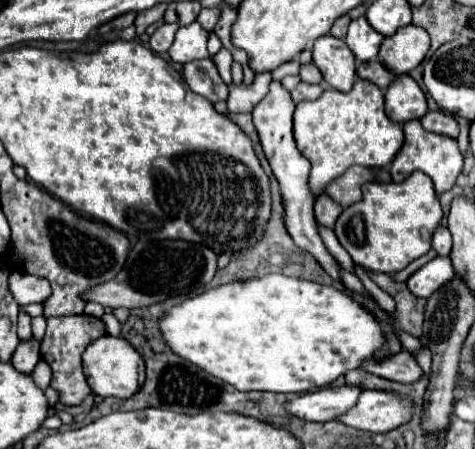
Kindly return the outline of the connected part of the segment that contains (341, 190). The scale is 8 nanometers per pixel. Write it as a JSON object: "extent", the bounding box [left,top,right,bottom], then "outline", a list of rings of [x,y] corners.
{"extent":[324,166,378,208],"outline":[[[352,166],[350,170],[346,170],[346,174],[334,178],[324,188],[324,194],[330,196],[334,202],[338,202],[342,208],[346,208],[346,206],[358,202],[358,198],[362,196],[360,186],[364,182],[374,182],[376,172],[378,170],[370,170],[370,168],[364,168],[364,166]]]}

